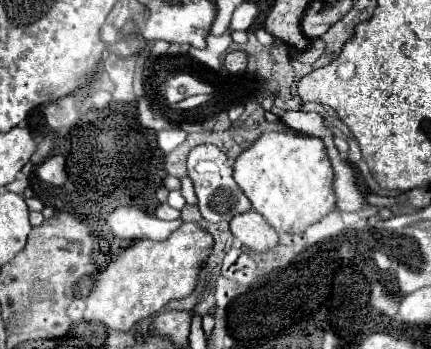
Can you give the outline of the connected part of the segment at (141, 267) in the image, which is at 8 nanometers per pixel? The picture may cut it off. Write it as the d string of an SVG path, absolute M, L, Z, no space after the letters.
M182 224L162 242L138 240L130 244L118 258L98 274L92 292L86 298L84 318L102 322L114 330L130 330L142 318L160 312L170 300L192 294L200 266L212 248L212 236L198 224Z

